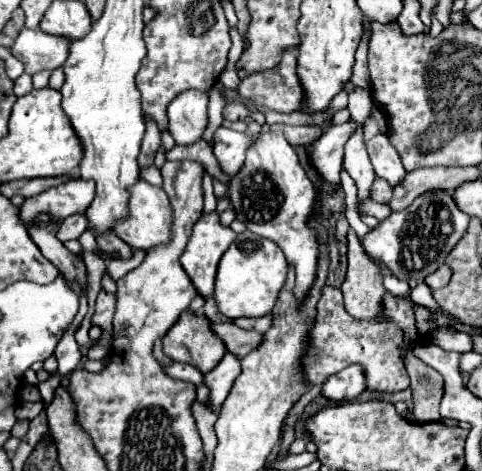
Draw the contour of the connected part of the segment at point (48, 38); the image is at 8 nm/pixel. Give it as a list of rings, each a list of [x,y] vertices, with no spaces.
[[[23,28],[15,38],[9,52],[25,64],[27,74],[37,74],[41,70],[55,70],[63,66],[69,52],[69,42],[59,36],[45,34],[41,30]]]

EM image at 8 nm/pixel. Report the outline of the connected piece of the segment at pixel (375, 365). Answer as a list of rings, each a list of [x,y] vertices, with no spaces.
[[[325,286],[323,294],[317,302],[317,318],[311,332],[311,342],[307,350],[307,358],[303,360],[307,380],[315,384],[323,384],[331,374],[339,370],[359,364],[365,372],[365,384],[373,392],[399,392],[409,388],[409,376],[401,358],[401,348],[409,342],[425,340],[425,334],[439,326],[451,326],[443,314],[433,314],[423,306],[411,302],[411,298],[395,298],[385,294],[385,316],[381,322],[363,322],[355,320],[343,308],[343,294],[337,288]]]

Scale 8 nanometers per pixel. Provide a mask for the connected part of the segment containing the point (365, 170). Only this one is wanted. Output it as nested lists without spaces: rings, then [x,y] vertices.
[[[357,128],[355,136],[345,144],[345,158],[343,158],[343,170],[355,180],[359,190],[359,200],[369,198],[369,188],[375,178],[373,166],[369,162],[365,142],[363,142],[363,130]]]

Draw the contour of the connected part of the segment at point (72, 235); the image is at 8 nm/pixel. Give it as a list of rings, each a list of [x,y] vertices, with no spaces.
[[[71,214],[67,220],[63,220],[61,228],[59,228],[59,240],[67,242],[67,240],[77,240],[89,226],[89,220],[85,214]]]

